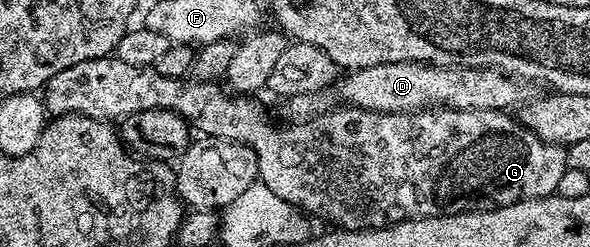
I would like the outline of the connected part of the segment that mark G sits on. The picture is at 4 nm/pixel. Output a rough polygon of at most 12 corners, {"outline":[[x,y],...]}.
{"outline":[[95,57],[52,115],[173,109],[341,229],[551,197],[566,149],[511,112],[252,95]]}

